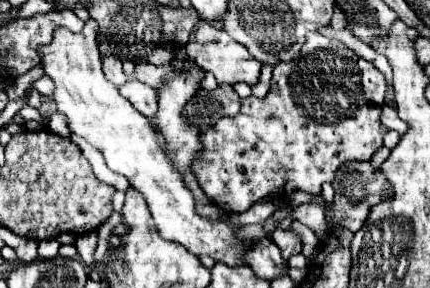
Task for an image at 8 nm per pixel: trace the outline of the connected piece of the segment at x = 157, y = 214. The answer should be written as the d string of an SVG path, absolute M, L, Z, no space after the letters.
M85 21L81 33L73 33L67 27L57 27L49 45L37 49L41 53L41 67L53 79L53 99L57 111L65 115L71 133L83 137L89 145L99 149L111 171L125 175L129 183L143 193L149 211L153 215L157 233L167 241L177 241L193 255L211 255L215 261L235 265L249 249L249 241L235 241L235 229L221 221L209 221L197 215L193 195L183 185L179 171L169 161L157 141L149 119L145 119L133 105L117 93L117 87L109 83L101 71L101 55L97 45L97 23Z

